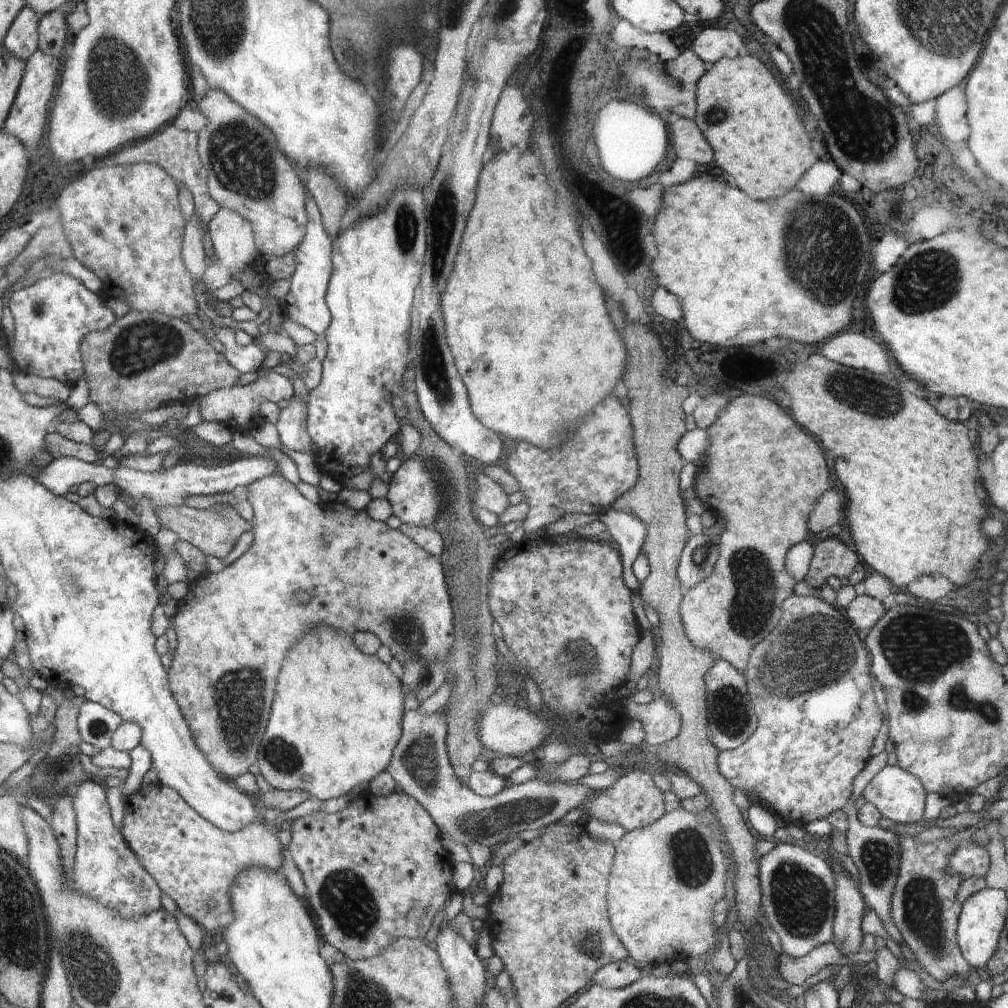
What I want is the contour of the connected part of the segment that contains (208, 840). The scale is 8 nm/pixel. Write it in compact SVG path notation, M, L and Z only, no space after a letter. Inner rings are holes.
M162 783L151 784L146 792L136 792L124 805L122 826L118 829L126 844L135 850L136 856L144 865L144 870L160 883L164 894L168 894L182 914L186 914L204 930L222 932L235 921L235 904L231 898L232 888L240 873L248 869L268 869L278 871L281 868L282 849L276 826L254 821L250 825L228 832L208 822L182 798L179 791ZM208 902L214 902L209 906Z

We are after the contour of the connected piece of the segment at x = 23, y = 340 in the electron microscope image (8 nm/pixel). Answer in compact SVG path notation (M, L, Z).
M66 273L47 274L46 278L38 280L34 285L16 290L10 298L8 308L11 310L15 328L12 355L15 366L21 373L56 379L69 385L76 384L78 378L85 374L80 348L83 338L92 331L110 328L117 320L114 313L98 299L96 293L84 287L79 279Z

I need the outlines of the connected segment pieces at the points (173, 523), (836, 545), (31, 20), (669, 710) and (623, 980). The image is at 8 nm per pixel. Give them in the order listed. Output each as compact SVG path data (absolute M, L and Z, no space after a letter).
M184 504L179 507L164 507L155 513L161 527L173 530L180 540L193 544L205 555L220 559L233 550L243 532L252 530L252 523L242 519L236 510L226 504L210 509L195 509Z
M833 535L814 539L814 554L805 581L816 589L827 583L828 577L850 578L856 564L862 561L857 552L846 547Z
M25 6L3 38L2 43L9 53L20 57L24 62L39 48L39 19L40 16L34 9Z
M655 695L653 701L649 704L637 704L631 700L631 696L622 700L622 705L631 719L642 720L643 730L645 732L646 744L652 746L661 745L676 738L681 727L681 718L676 707L667 695Z
M626 960L605 964L592 978L592 984L605 989L621 989L640 978L640 969Z

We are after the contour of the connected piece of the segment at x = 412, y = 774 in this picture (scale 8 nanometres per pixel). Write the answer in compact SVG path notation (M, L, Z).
M416 710L408 711L404 714L403 738L396 746L387 770L395 784L424 806L440 832L446 832L454 842L466 846L480 843L493 850L522 830L545 829L561 822L565 814L598 794L582 783L557 783L533 778L509 784L493 797L478 796L455 775L447 753L446 735L444 712L420 715Z

